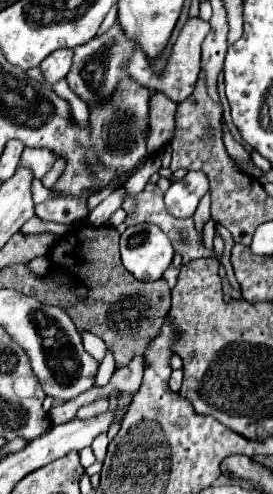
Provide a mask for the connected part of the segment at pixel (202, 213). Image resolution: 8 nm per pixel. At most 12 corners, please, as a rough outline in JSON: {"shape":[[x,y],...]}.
{"shape":[[210,192],[200,200],[193,215],[195,228],[203,233],[211,219]]}

